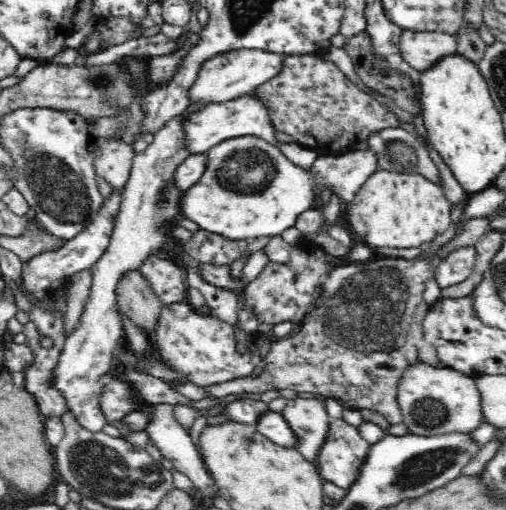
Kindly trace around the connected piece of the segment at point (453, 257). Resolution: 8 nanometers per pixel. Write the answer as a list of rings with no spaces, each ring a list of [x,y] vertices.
[[[460,245],[446,253],[434,268],[435,279],[440,287],[458,284],[471,275],[477,252],[474,245]]]

